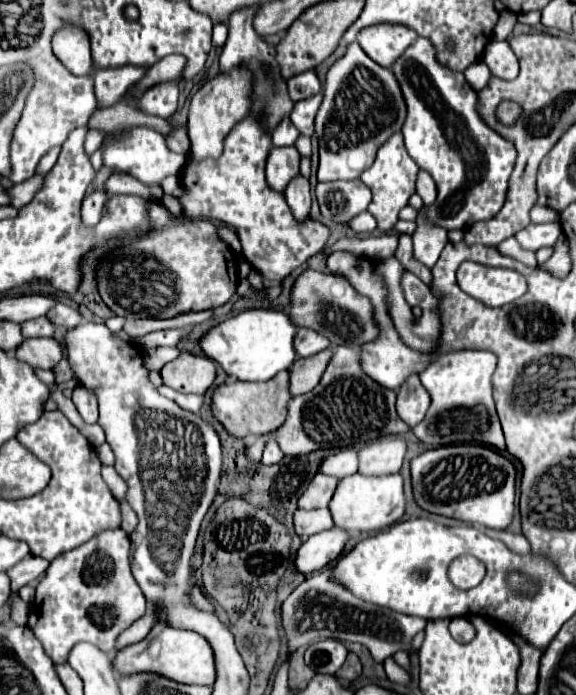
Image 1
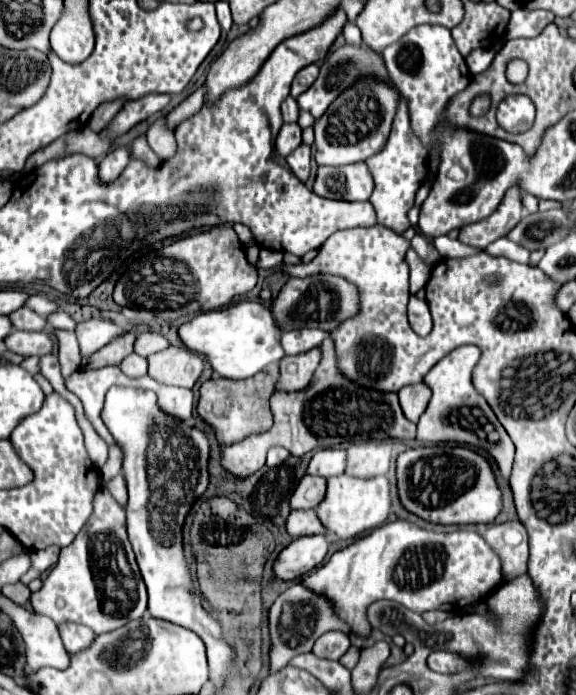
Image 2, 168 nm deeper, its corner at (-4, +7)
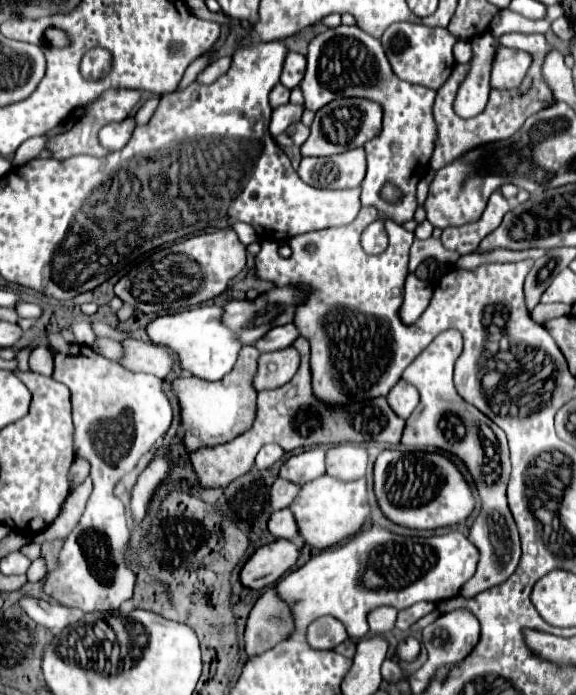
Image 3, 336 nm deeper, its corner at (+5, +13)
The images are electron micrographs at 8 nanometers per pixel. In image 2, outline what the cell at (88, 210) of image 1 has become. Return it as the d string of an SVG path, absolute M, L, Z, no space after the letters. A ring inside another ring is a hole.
M114 147L100 161L100 179L114 181L130 161L130 147Z

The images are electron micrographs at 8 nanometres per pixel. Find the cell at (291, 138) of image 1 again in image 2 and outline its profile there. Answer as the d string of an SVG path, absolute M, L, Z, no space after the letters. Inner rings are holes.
M286 97L284 103L282 103L282 117L284 117L284 123L294 123L298 121L298 103L294 97Z

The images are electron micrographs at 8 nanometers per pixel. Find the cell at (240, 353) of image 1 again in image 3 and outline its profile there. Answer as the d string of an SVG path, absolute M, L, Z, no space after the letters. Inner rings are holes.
M209 305L157 317L147 325L147 335L153 343L169 347L179 357L179 363L185 371L207 381L219 381L221 377L225 377L237 363L239 351L245 347L245 343L239 341L237 333L223 325L223 307Z

